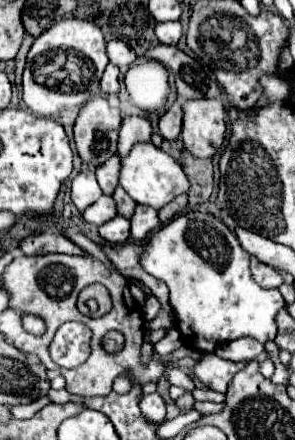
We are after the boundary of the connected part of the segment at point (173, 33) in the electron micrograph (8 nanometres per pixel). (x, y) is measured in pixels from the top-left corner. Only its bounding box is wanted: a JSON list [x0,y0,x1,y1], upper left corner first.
[156,22,182,46]

